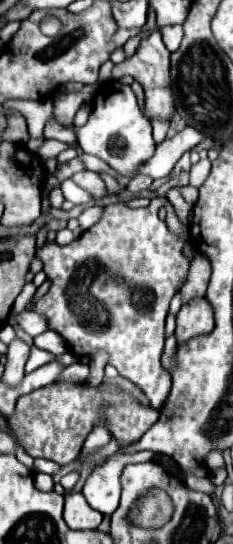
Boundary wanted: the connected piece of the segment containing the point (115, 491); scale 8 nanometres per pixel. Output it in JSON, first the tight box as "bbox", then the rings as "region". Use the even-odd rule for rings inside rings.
{"bbox":[84,457,140,515],"region":[[[116,457],[104,463],[100,469],[94,469],[84,483],[86,501],[100,511],[102,515],[112,515],[120,501],[120,473],[126,463],[138,463],[140,457]]]}

